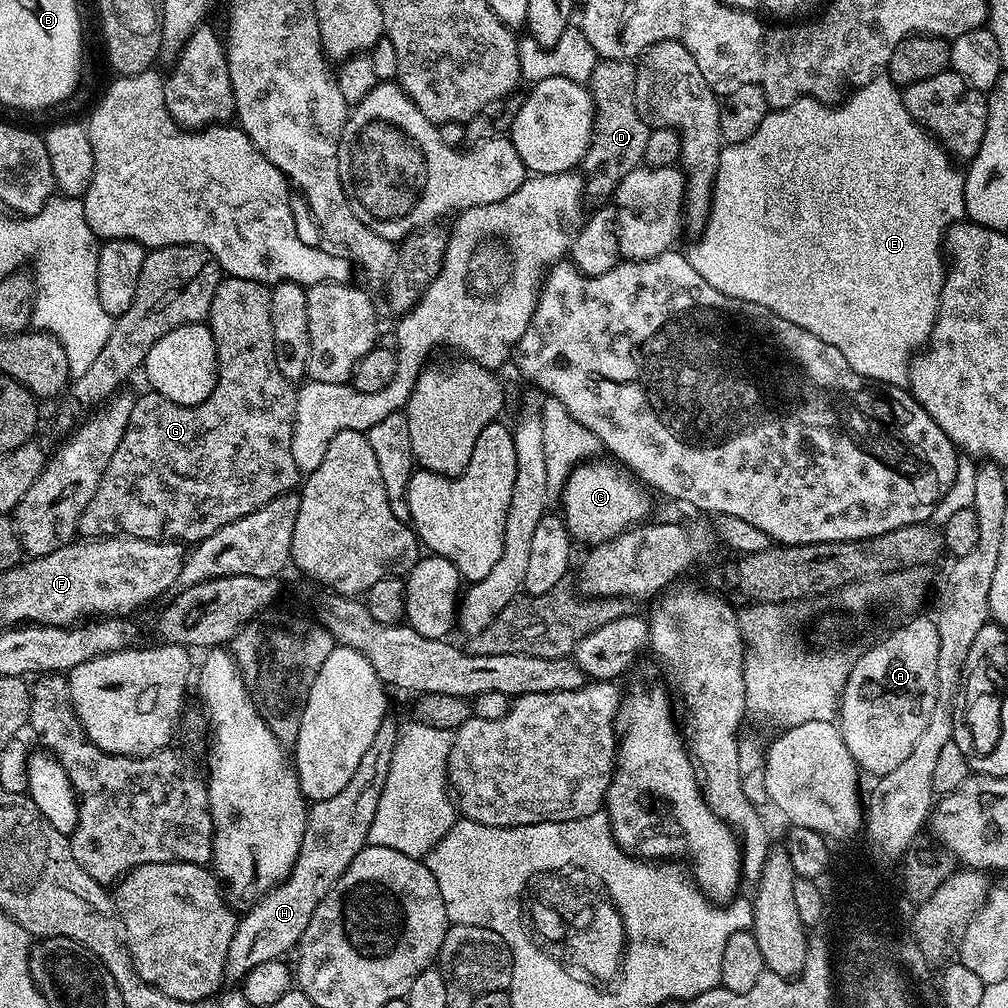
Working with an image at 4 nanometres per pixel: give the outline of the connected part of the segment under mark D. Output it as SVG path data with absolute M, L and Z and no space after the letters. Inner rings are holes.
M600 60L594 66L593 74L589 77L586 87L592 94L592 102L596 105L596 127L592 133L592 141L584 154L582 172L586 177L586 192L589 197L611 197L620 185L620 180L630 174L630 170L644 164L646 154L646 138L650 125L636 108L636 64L630 60Z

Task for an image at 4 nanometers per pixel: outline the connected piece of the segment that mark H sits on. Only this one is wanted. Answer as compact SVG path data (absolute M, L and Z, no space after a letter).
M386 718L382 726L378 726L378 734L374 734L374 742L362 754L362 762L358 762L358 770L354 770L354 778L334 794L334 798L317 800L309 807L308 825L306 834L302 834L302 846L290 874L277 888L271 888L269 892L257 900L255 904L247 909L245 916L241 915L236 922L236 933L230 938L230 954L226 958L224 967L227 979L236 982L243 981L254 966L262 966L262 962L279 960L287 957L299 944L306 926L310 926L310 918L314 918L314 910L318 910L318 902L330 894L334 882L342 878L342 874L354 862L357 854L368 844L370 834L370 822L374 822L374 810L378 810L378 798L382 798L382 786L386 786L386 774L390 774L390 758L394 758L394 746L399 738L401 729L396 728L392 718Z

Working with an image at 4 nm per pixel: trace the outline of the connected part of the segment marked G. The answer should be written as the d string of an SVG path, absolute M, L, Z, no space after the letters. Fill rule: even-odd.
M225 275L220 281L218 290L214 290L214 302L210 302L210 310L206 317L208 329L212 332L214 338L214 346L216 347L216 385L210 394L210 398L206 398L200 404L194 406L182 406L178 402L170 402L170 398L162 398L162 394L151 390L145 391L145 396L137 395L134 399L134 410L130 410L130 422L126 426L126 434L122 434L122 442L118 442L118 450L114 450L114 458L110 458L110 466L106 466L106 470L102 474L102 482L98 482L98 490L94 490L94 498L90 498L90 506L86 506L86 510L80 519L79 535L84 538L107 538L113 535L114 529L117 533L133 536L134 538L142 538L143 540L158 540L165 535L164 527L168 524L167 539L173 542L199 542L210 538L210 534L214 534L214 530L218 530L222 526L226 526L230 522L234 522L238 518L242 518L246 514L250 514L254 510L258 510L262 506L269 504L274 498L284 495L286 492L293 491L301 483L302 473L300 468L294 462L294 454L292 453L292 435L294 434L294 418L296 417L296 394L297 389L294 387L293 381L287 380L282 374L282 370L278 370L278 362L274 354L274 330L272 329L272 319L270 318L270 298L272 293L269 285L260 284L257 280L247 280L246 278L238 278L237 276Z

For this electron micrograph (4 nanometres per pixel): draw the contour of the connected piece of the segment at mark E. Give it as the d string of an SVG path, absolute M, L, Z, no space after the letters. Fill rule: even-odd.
M887 74L874 77L853 92L856 93L849 100L841 99L835 106L829 106L812 96L804 96L801 100L790 102L790 106L785 108L773 108L768 111L766 118L762 118L762 126L758 126L758 130L754 130L746 142L721 147L708 225L699 233L697 240L700 241L692 249L687 249L686 255L690 266L694 266L694 270L698 270L698 274L702 274L702 278L706 278L714 290L730 298L742 298L746 302L766 306L766 310L778 314L778 318L786 318L786 322L794 322L794 326L810 330L814 338L830 342L830 346L834 346L834 350L841 352L842 358L850 362L852 369L866 379L904 386L908 382L908 366L914 353L929 343L932 327L936 324L946 275L946 256L942 251L944 233L953 224L961 223L966 216L964 172L955 168L957 165L943 143L935 135L929 134L912 117L910 110L906 110L903 91Z

